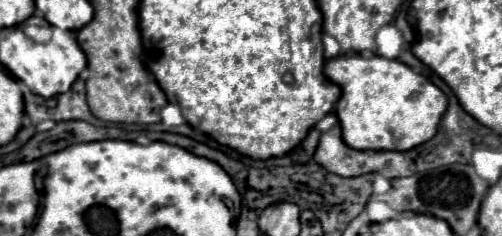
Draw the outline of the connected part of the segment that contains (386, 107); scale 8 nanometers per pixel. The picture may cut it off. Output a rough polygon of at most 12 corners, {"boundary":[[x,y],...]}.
{"boundary":[[336,56],[336,116],[356,150],[410,150],[448,106],[400,60]]}

